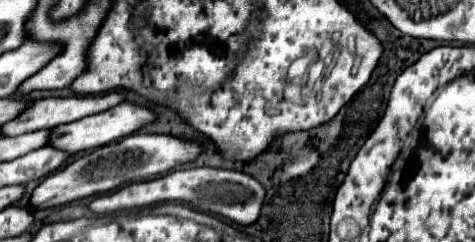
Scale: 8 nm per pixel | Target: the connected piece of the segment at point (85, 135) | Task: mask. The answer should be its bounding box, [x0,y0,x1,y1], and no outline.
[50,103,156,153]

